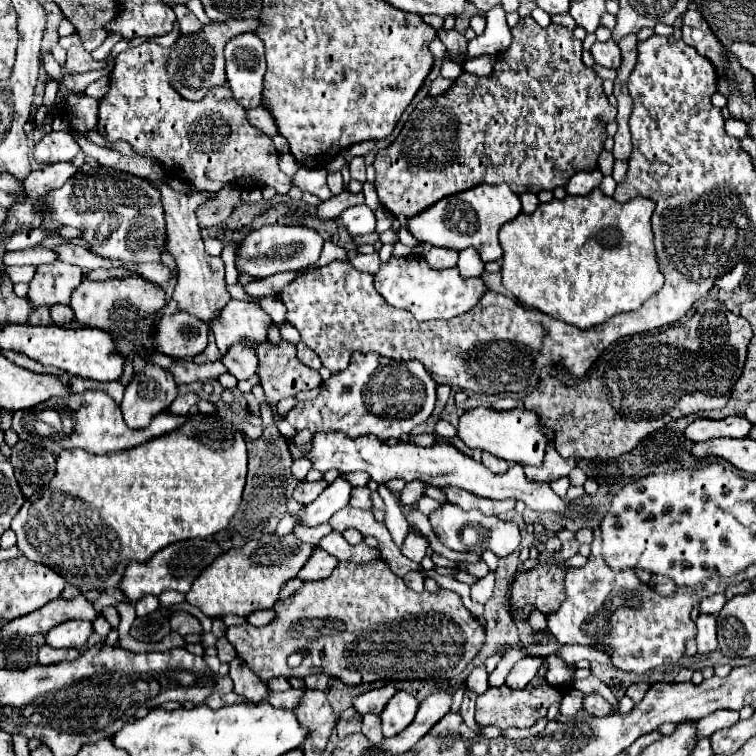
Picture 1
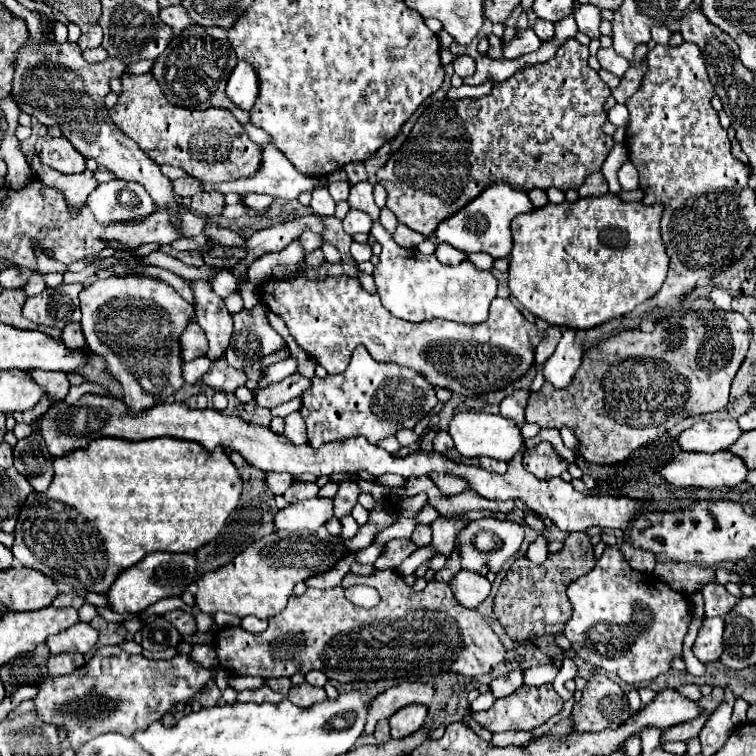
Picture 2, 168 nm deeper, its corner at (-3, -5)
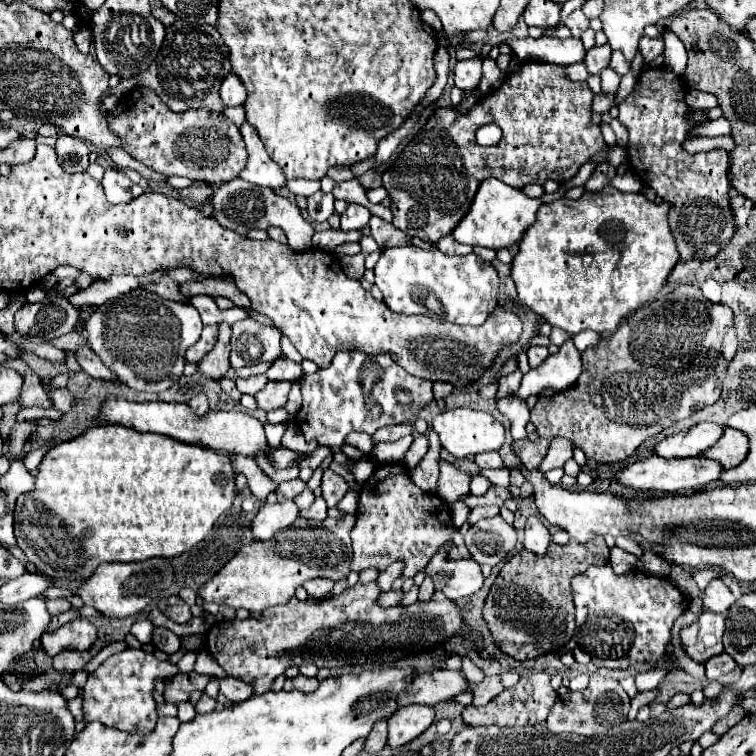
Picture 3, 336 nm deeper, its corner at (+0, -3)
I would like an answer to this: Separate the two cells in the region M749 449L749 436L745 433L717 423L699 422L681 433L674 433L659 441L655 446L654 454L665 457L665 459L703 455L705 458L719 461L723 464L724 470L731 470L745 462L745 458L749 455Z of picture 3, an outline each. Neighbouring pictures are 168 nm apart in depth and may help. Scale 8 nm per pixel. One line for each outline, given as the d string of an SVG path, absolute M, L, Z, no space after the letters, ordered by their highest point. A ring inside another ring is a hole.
M699 422L681 433L674 433L659 441L654 454L665 459L702 456L724 433L724 425Z
M725 426L725 433L721 439L718 439L712 448L705 451L703 456L719 461L723 464L724 470L731 470L745 462L749 449L749 436L737 429Z

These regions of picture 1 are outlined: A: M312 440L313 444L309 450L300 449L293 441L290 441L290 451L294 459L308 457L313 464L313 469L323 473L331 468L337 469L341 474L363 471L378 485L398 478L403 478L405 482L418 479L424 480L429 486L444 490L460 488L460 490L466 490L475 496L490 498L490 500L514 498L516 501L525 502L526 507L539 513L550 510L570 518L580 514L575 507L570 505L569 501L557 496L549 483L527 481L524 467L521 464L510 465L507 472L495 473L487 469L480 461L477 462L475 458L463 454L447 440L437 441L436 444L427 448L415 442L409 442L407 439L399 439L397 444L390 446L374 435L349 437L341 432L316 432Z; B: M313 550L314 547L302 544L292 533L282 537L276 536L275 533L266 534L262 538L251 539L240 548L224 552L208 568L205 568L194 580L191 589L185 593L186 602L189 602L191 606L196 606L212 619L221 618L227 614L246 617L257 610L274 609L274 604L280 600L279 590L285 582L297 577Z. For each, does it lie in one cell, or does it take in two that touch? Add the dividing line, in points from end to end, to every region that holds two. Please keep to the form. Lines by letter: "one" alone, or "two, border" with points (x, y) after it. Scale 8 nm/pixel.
A: one
B: one

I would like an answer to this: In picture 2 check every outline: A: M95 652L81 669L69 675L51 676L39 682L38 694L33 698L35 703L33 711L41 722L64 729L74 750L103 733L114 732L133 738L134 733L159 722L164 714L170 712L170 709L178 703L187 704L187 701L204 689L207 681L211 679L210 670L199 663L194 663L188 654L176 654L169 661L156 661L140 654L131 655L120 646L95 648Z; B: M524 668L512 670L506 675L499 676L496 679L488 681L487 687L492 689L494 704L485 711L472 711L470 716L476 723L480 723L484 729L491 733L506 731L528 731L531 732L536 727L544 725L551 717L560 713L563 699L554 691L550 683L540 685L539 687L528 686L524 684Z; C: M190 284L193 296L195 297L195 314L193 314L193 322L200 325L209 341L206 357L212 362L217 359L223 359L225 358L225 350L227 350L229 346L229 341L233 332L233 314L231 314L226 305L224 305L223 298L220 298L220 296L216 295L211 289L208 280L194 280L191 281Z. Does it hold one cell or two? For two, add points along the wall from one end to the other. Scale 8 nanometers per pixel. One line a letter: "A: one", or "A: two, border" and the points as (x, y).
A: one
B: two, border (523, 684), (508, 696), (496, 699)
C: one

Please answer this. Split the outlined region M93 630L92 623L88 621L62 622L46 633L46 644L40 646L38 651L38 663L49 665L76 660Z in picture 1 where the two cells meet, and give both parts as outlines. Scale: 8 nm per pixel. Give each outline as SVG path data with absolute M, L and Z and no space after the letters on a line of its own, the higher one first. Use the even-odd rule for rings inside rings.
M68 620L46 633L46 644L52 648L80 650L86 645L93 630L91 622Z
M47 644L40 646L38 651L38 663L49 665L55 663L71 662L79 657L80 651L77 649L58 649L52 648Z

